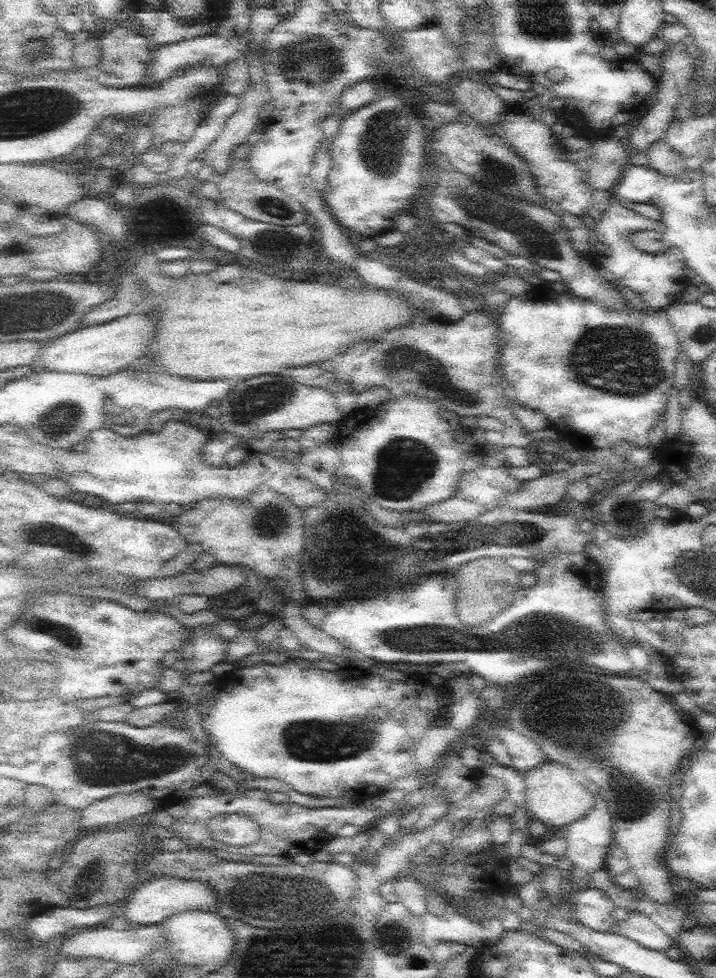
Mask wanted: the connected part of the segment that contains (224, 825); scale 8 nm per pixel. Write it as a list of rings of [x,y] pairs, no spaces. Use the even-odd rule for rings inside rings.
[[[225,814],[212,817],[209,829],[214,840],[226,847],[254,844],[260,836],[258,823],[245,814]]]

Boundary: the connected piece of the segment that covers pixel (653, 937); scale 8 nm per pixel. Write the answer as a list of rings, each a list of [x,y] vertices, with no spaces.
[[[630,912],[617,924],[618,932],[652,950],[667,951],[675,942],[645,914]]]

